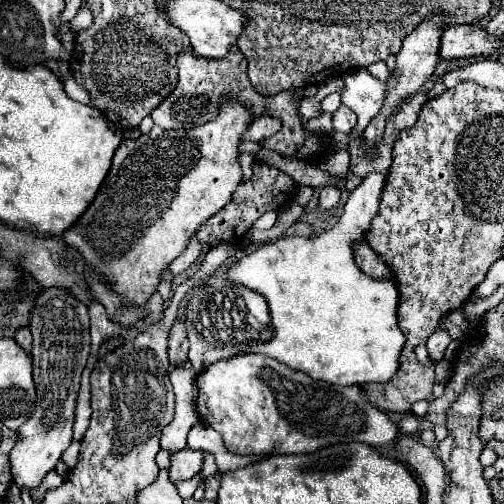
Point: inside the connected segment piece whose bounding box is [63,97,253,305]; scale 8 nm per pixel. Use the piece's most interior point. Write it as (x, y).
(161, 187)

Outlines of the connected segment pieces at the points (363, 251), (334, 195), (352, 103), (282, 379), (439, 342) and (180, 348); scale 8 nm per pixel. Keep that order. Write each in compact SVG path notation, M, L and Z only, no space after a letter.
M359 243L357 249L355 249L355 261L359 265L359 269L377 279L377 281L383 281L383 279L393 279L393 273L391 269L387 269L387 265L381 261L381 257L367 245L367 243Z
M329 185L329 189L323 187L321 193L319 193L319 205L323 209L331 209L339 201L339 197L341 197L341 189L339 187L335 187L335 185Z
M349 69L343 73L345 79L345 89L341 93L341 103L347 105L355 115L357 115L357 125L347 135L342 136L335 131L330 135L330 140L335 146L347 146L349 140L359 137L371 117L379 113L379 105L383 105L383 85L385 81L375 79L367 69Z
M239 355L231 361L219 361L197 375L197 411L203 423L211 425L225 441L227 449L237 455L283 455L283 453L311 453L319 447L333 443L371 443L383 447L397 435L397 425L375 405L371 405L359 387L339 387L323 381L315 381L305 373L287 369L279 361L267 355Z
M439 329L437 333L433 333L427 341L427 347L429 347L429 355L433 359L433 363L439 363L443 359L443 351L447 349L447 345L451 343L451 337L445 329Z
M177 321L171 329L171 335L169 335L169 361L171 361L171 367L177 365L177 363L183 363L187 361L187 331L185 331L185 325L183 321Z

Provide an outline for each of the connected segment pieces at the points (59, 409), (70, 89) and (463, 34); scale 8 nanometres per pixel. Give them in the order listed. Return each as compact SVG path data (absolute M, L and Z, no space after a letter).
M43 289L35 301L31 325L33 333L33 381L37 389L37 407L33 421L19 429L19 439L9 453L13 483L31 491L43 477L55 469L61 453L73 441L73 411L79 391L79 379L89 357L89 315L87 307L71 297L67 289Z
M70 76L68 79L64 81L64 90L71 97L71 99L77 99L77 101L81 101L81 103L89 103L89 97L87 97L87 91L83 91L77 83L75 83L75 79L73 76Z
M455 25L447 27L441 35L439 45L439 59L471 59L471 57L487 57L495 49L503 47L501 41L491 41L487 33L483 33L477 25Z

